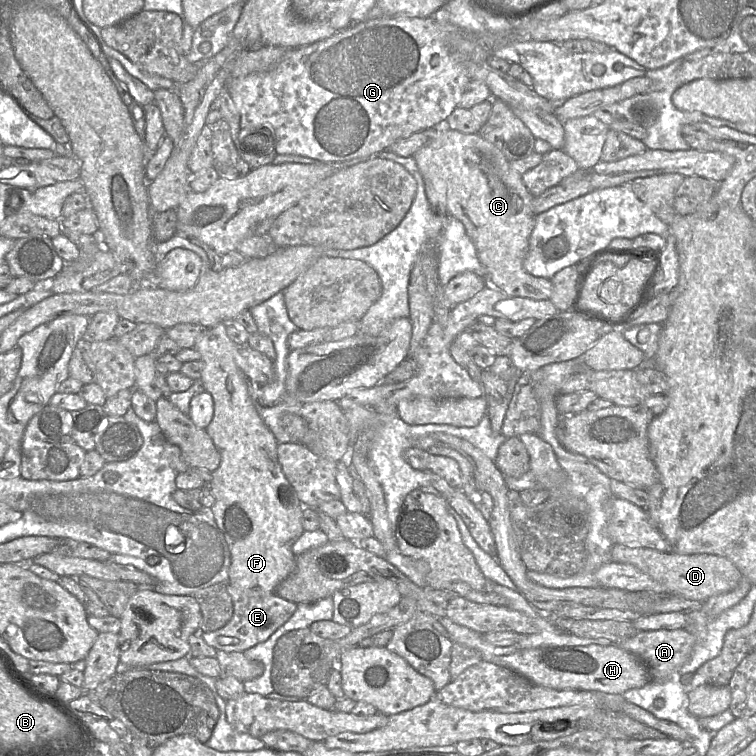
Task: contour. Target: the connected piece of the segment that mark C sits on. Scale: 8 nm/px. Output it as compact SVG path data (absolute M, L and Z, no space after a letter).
M445 122L441 130L412 156L423 178L431 207L441 201L446 213L464 225L485 268L486 285L510 296L550 299L553 292L551 279L532 276L523 268L535 224L536 216L532 211L534 197L502 152L479 134L452 130Z

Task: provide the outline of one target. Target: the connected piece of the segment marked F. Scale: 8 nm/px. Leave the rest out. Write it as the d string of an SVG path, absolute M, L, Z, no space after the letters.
M224 322L206 328L194 345L201 355L203 370L200 381L213 399L213 417L205 428L220 453L219 467L211 473L207 485L214 497L210 510L224 533L231 554L228 583L243 590L249 596L265 596L276 593L277 586L294 570L296 556L292 546L304 532L302 513L304 505L286 478L277 457L278 442L266 426L250 395L249 379L237 366L238 345L229 339Z

